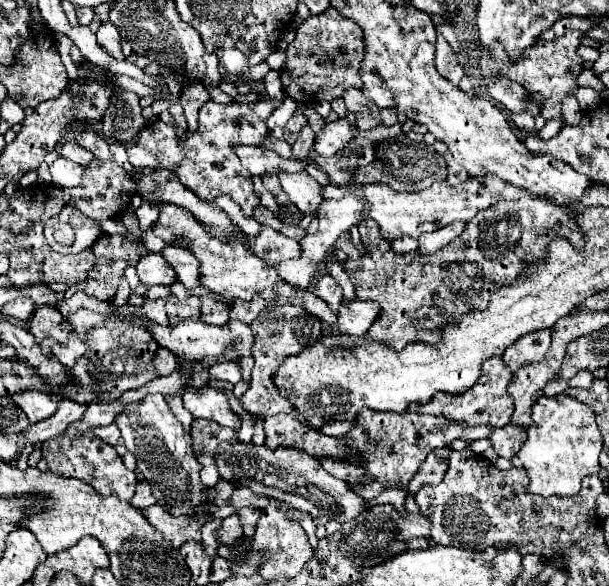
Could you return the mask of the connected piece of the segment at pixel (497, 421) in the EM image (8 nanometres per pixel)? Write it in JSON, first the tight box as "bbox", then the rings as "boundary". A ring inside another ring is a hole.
{"bbox":[406,356,512,426],"boundary":[[[500,356],[496,358],[488,358],[482,364],[482,376],[478,378],[476,386],[468,388],[462,394],[447,394],[445,392],[437,392],[432,398],[432,402],[426,402],[426,406],[408,406],[406,412],[416,412],[416,414],[436,414],[436,416],[444,416],[450,422],[462,422],[464,426],[478,426],[478,424],[494,424],[494,426],[504,426],[510,422],[510,414],[512,414],[512,400],[506,394],[506,386],[510,382],[512,374],[506,370],[504,362],[500,360]]]}

